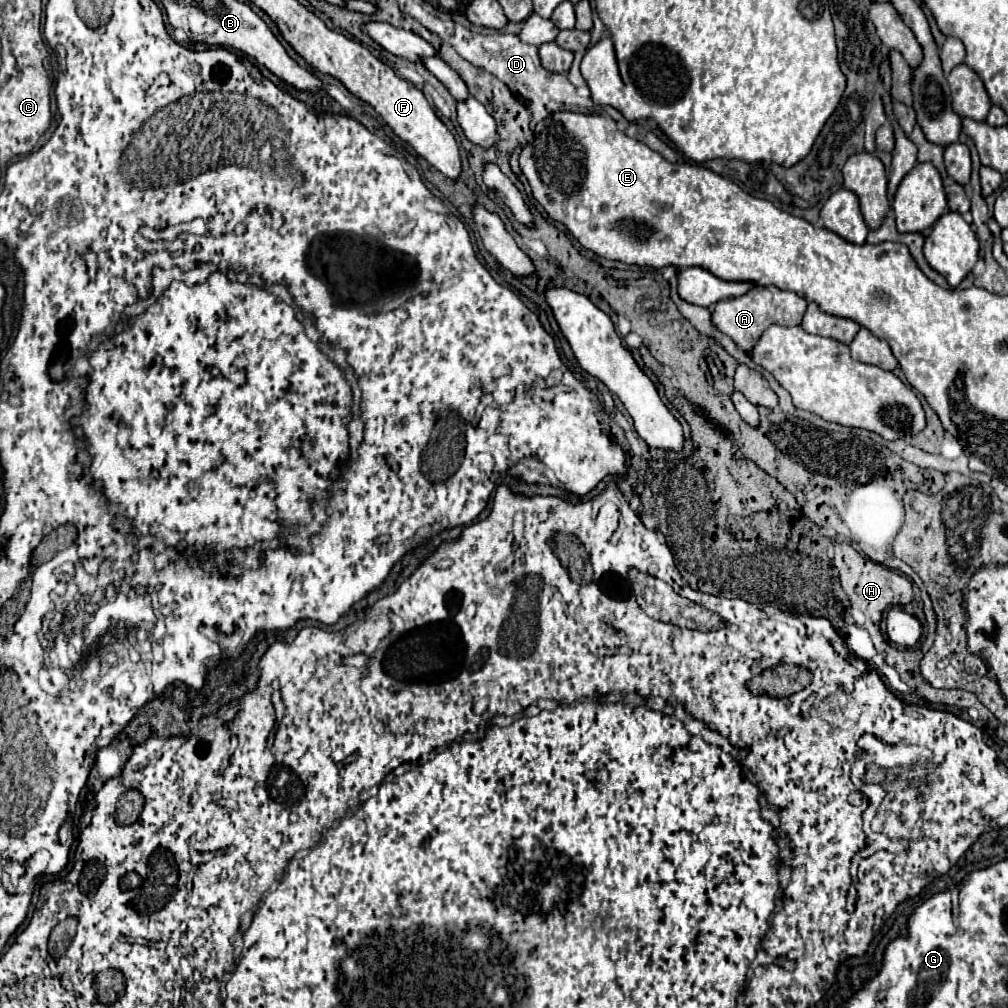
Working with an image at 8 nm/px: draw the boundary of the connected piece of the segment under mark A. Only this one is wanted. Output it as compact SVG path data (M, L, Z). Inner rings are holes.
M757 285L741 297L717 303L711 315L713 315L713 323L723 333L727 333L743 351L749 353L769 325L799 325L805 315L805 307L807 307L807 299L803 295L797 295L795 291L783 291L773 285L769 287Z

